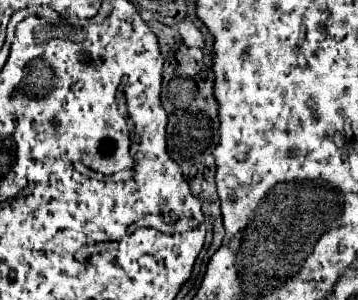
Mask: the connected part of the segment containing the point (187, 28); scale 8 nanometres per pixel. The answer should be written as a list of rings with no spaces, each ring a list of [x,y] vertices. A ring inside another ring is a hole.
[[[181,20],[177,24],[177,32],[187,46],[199,46],[199,48],[203,46],[203,34],[189,20]]]

